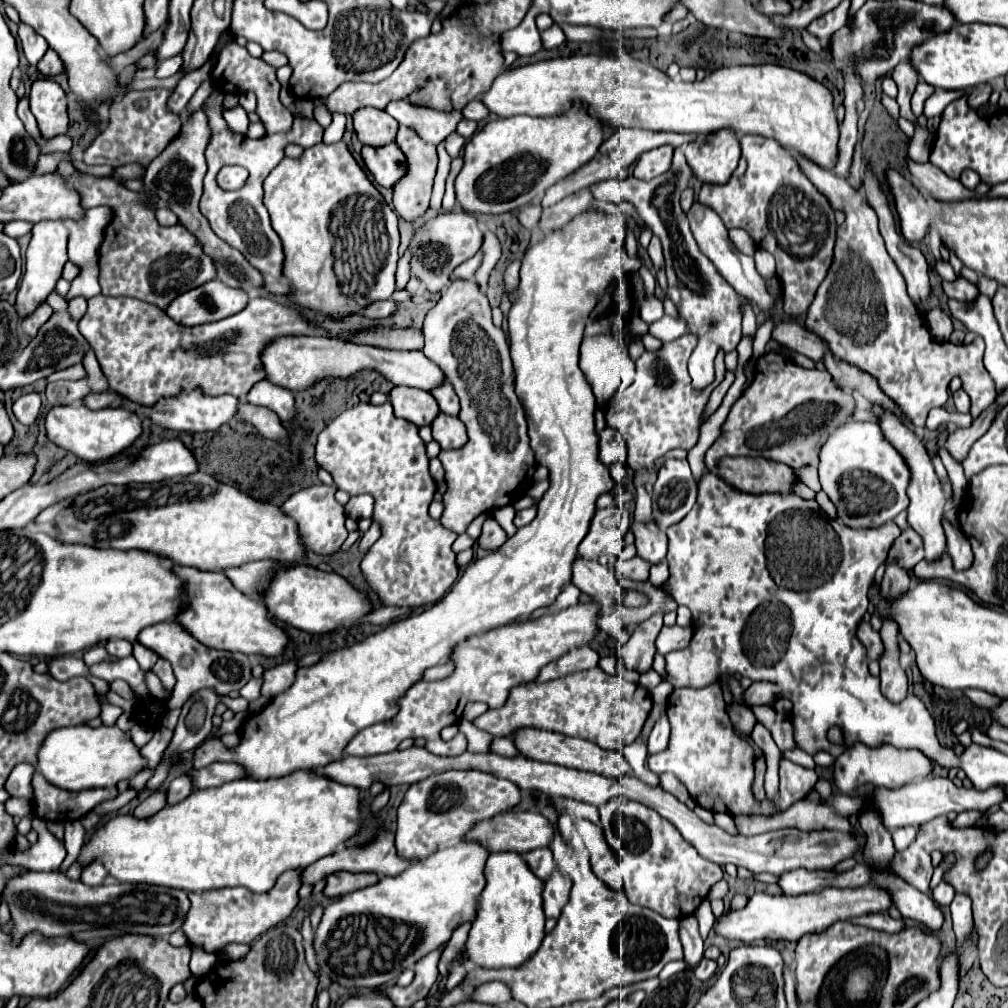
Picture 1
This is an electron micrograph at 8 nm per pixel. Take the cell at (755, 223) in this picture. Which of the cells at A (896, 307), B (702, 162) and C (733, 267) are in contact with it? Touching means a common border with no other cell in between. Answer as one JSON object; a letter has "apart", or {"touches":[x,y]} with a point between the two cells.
{"A":{"touches":[811,181]},"B":{"touches":[735,168]},"C":{"touches":[713,210]}}

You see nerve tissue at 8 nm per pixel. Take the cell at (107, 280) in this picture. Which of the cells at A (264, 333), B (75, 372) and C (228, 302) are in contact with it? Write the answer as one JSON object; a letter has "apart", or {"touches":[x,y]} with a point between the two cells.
{"A":{"touches":[136,298]},"B":"apart","C":{"touches":[190,289]}}

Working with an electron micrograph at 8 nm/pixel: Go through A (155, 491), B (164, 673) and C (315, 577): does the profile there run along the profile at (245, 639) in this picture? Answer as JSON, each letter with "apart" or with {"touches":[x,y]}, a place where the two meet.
{"A":{"touches":[198,568]},"B":"apart","C":{"touches":[266,610]}}

